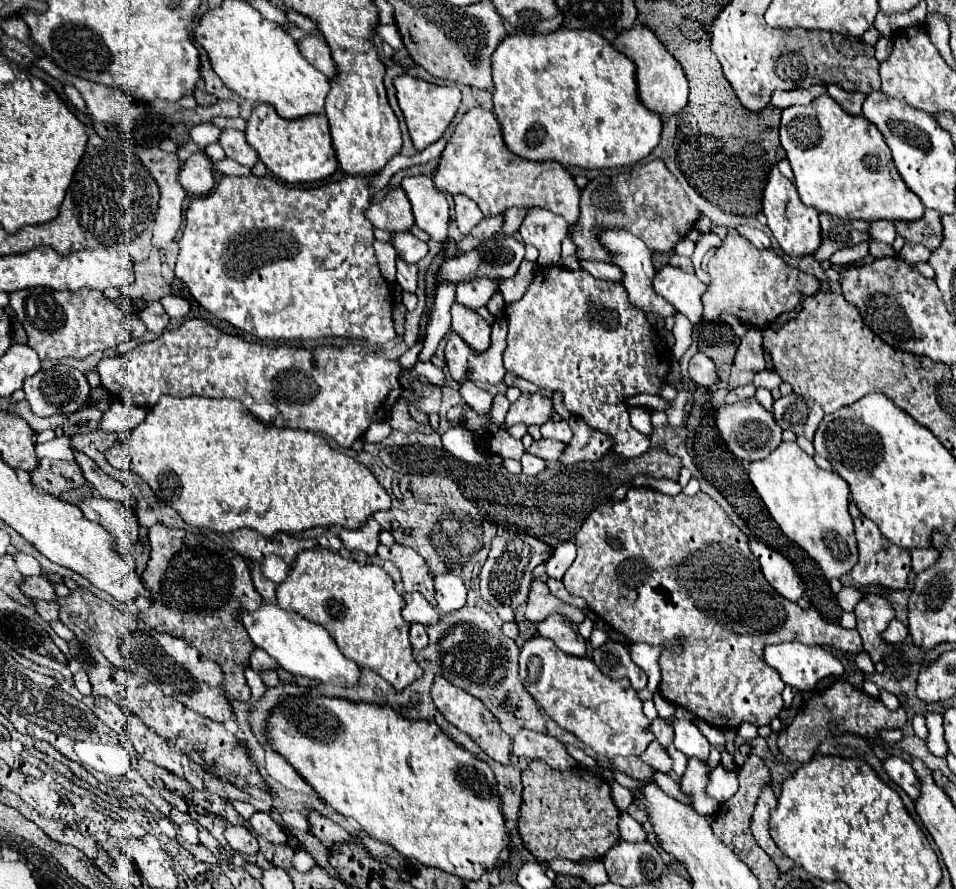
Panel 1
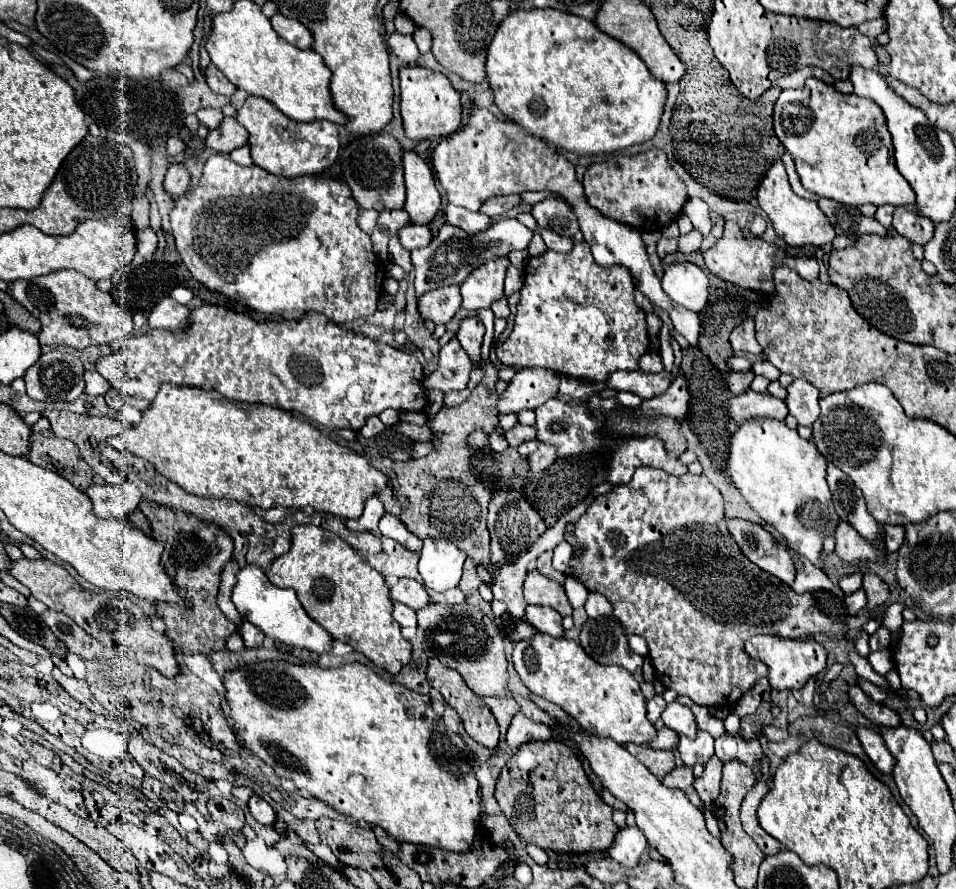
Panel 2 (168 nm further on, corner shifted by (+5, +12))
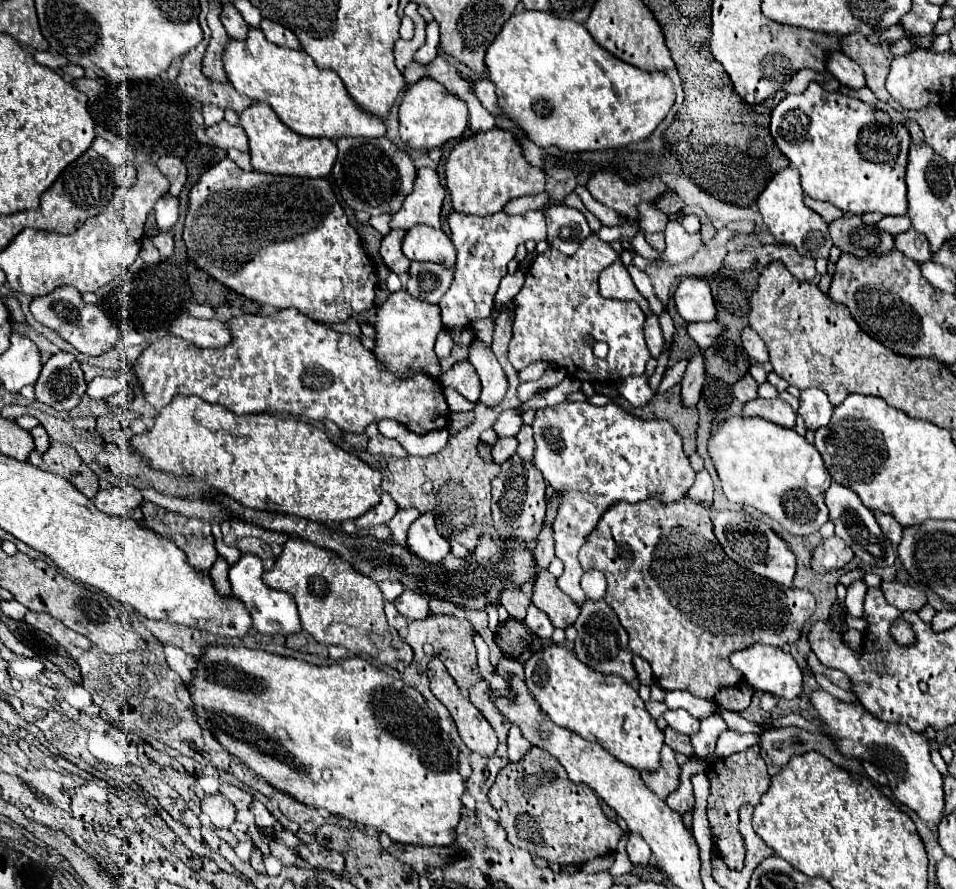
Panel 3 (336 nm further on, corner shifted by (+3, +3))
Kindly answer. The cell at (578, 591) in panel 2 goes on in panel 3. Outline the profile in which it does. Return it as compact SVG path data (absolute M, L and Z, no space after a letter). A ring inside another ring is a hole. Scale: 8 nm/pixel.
M561 402L557 406L551 406L551 408L541 408L537 410L535 414L535 420L533 420L533 430L535 430L535 454L533 454L533 464L535 468L543 474L545 482L561 494L561 506L559 506L559 512L557 512L557 518L553 522L553 532L555 532L555 556L559 560L563 560L565 564L565 570L563 574L559 576L559 588L565 592L565 594L571 594L571 598L577 602L577 604L583 604L583 600L587 598L585 592L581 590L581 576L583 576L583 568L579 566L579 560L577 560L577 552L579 548L585 544L587 536L597 528L599 524L599 518L605 514L605 510L617 502L641 502L641 500L647 500L651 494L659 494L659 500L663 504L671 504L671 502L677 502L679 498L683 498L687 494L687 490L693 486L693 480L695 480L695 470L689 466L689 458L685 456L683 452L683 444L681 444L681 438L679 434L675 432L675 428L671 426L669 420L639 420L637 416L625 412L623 408L619 408L617 404L607 404L607 406L591 406L589 402Z

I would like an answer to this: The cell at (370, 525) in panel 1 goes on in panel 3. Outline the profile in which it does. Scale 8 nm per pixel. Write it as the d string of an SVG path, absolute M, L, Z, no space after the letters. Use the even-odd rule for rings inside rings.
M383 492L381 502L375 508L371 508L369 512L365 512L359 520L355 520L355 524L359 528L371 528L371 526L377 526L377 524L387 524L395 516L395 512L397 512L395 500L387 492Z

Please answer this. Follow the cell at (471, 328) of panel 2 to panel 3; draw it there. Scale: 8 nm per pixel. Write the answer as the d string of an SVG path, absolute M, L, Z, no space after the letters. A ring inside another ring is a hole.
M475 340L475 342L471 342L469 362L475 366L475 370L481 378L481 384L483 384L479 402L489 408L497 406L503 400L503 396L509 388L509 382L507 382L503 368L499 366L495 354L483 342Z

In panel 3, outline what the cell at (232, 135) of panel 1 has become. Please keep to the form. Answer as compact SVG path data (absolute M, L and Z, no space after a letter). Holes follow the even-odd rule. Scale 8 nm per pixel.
M223 120L223 122L207 128L207 136L211 138L211 142L217 148L223 148L223 150L237 148L241 152L249 150L249 146L247 146L247 134L245 134L245 130L239 124L229 124L229 122Z

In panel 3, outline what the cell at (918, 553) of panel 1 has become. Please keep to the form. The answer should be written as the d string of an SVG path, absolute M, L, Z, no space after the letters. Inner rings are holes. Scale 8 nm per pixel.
M871 510L875 520L879 522L883 534L893 542L893 544L899 544L901 542L901 530L903 526L899 526L899 522L895 522L895 518L891 514L879 514L877 510Z

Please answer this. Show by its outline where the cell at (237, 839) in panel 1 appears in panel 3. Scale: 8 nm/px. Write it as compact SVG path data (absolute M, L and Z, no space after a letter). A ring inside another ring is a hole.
M207 794L201 802L201 810L211 818L211 822L219 828L229 828L235 822L235 806L221 794Z

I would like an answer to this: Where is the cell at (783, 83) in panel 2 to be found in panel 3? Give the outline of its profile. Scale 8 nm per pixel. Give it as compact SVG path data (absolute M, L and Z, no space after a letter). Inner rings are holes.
M799 70L783 84L782 89L786 93L799 94L799 92L803 92L803 88L807 88L807 84L811 80L815 80L813 70Z

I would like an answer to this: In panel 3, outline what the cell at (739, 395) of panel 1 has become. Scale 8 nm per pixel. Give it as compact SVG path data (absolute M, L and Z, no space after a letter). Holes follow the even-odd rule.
M745 374L739 382L733 384L733 394L737 396L739 402L749 402L749 400L755 400L757 398L757 382L753 380L751 374Z

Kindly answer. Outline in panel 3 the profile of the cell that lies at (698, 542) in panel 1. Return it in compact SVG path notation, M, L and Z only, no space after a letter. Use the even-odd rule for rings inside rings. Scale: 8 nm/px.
M651 496L645 502L619 502L611 506L583 544L579 562L583 570L595 568L605 574L605 600L627 630L633 654L649 662L655 682L663 690L687 690L703 700L713 700L721 688L743 680L729 664L731 652L753 644L779 648L793 644L815 612L815 598L809 590L781 586L751 574L727 558L715 540L709 508L687 496L675 504L661 504L657 496Z

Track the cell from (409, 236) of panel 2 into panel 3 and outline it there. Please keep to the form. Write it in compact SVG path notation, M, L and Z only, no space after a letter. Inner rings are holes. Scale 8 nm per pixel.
M423 224L407 230L401 250L409 260L415 262L435 262L447 268L455 266L457 262L457 254L451 238L443 230Z

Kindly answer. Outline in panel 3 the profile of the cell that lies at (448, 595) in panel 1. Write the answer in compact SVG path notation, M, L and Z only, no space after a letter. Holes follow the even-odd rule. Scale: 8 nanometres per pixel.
M433 510L423 512L407 532L407 546L425 562L439 564L451 550L447 538L443 538L435 526L437 514Z

